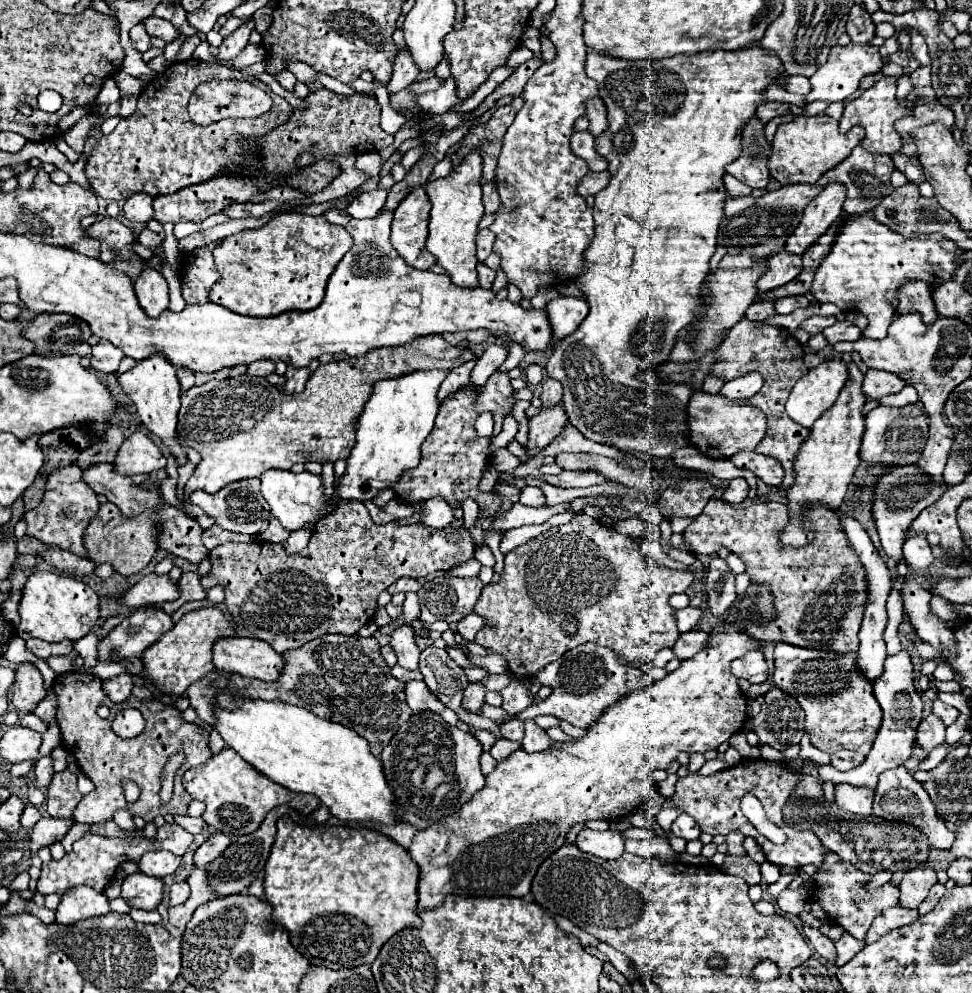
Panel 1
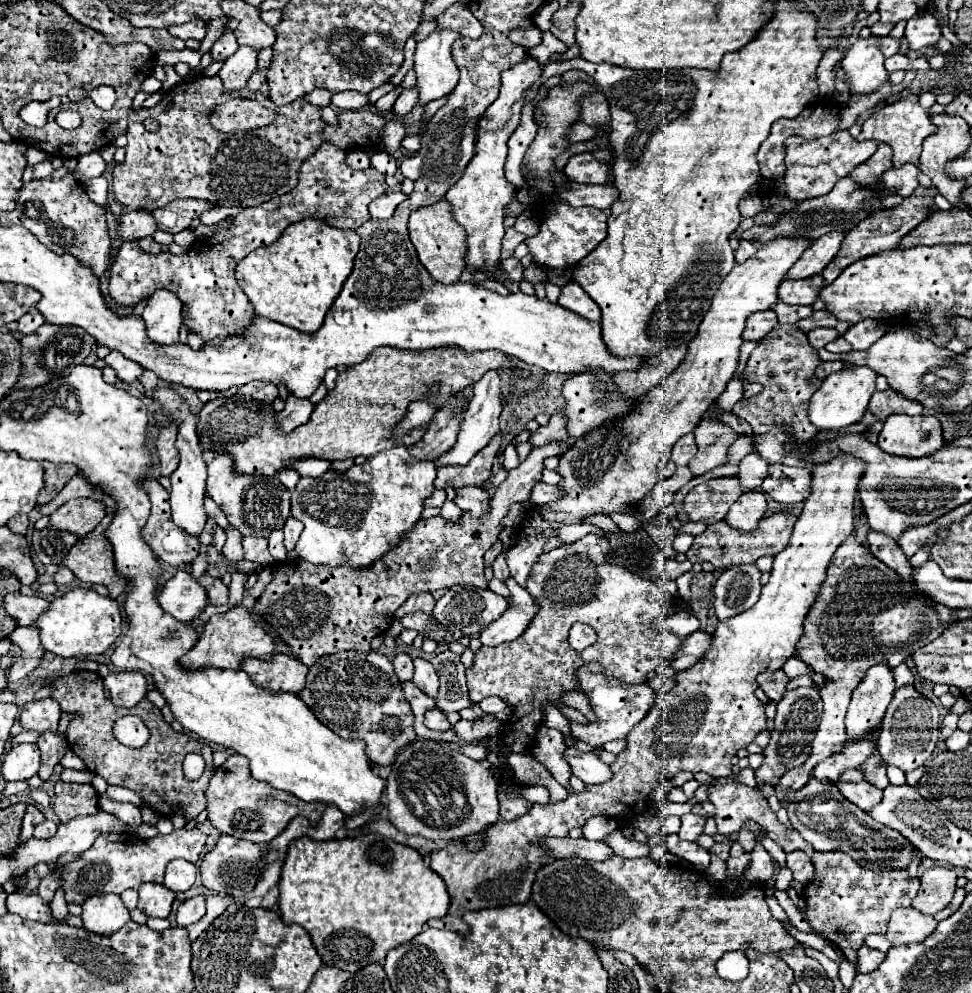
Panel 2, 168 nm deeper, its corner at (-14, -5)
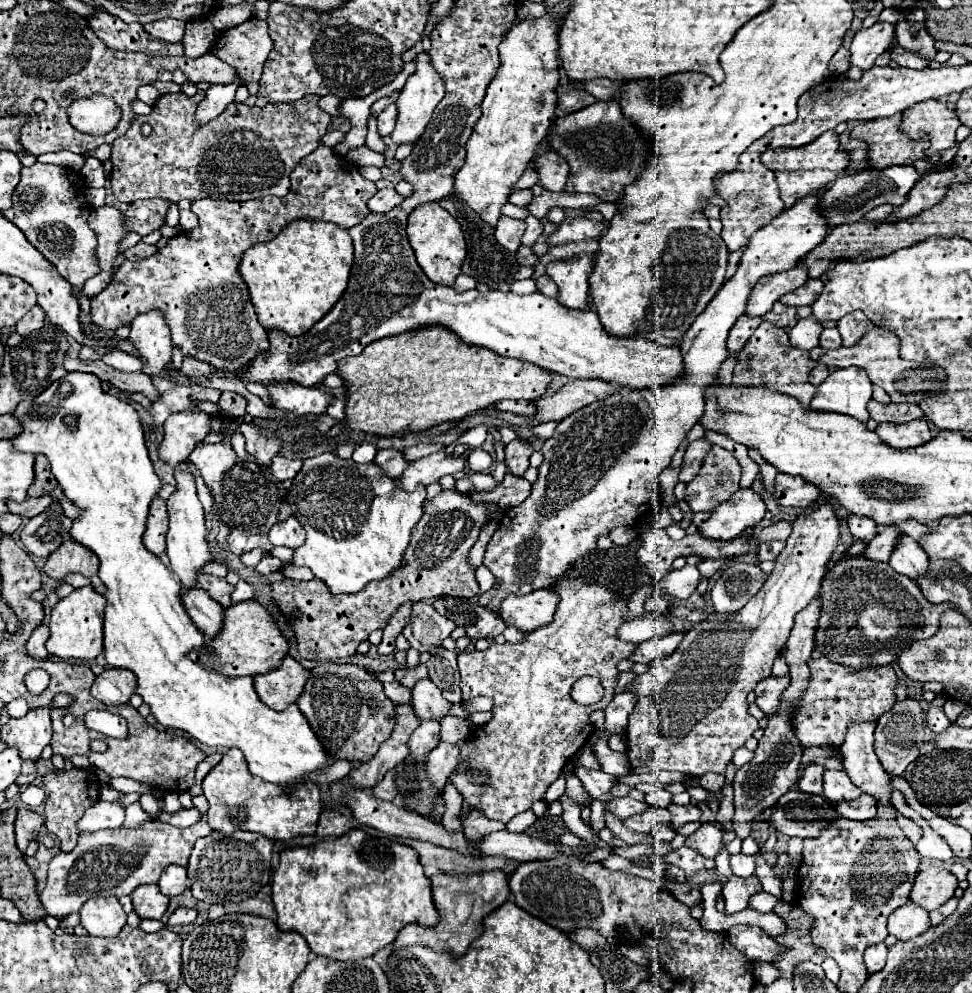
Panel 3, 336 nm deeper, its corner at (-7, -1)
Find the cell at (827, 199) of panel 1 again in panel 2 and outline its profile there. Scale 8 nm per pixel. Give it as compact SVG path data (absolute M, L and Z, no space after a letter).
M828 232L820 238L816 238L808 246L808 250L804 250L800 260L790 268L786 278L808 278L808 276L820 274L826 268L826 264L840 250L844 236L846 236L846 232Z

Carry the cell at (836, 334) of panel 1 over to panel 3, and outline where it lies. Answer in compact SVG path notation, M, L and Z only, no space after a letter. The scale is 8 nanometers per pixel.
M857 310L857 312L851 312L847 316L843 316L839 322L837 322L837 328L841 332L841 338L843 338L843 346L853 346L857 344L857 340L869 332L873 326L873 322L869 322L869 318Z

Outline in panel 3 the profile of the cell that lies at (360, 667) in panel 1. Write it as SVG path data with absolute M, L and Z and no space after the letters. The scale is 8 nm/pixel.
M317 664L311 670L305 692L299 696L297 706L301 714L307 718L315 736L321 740L325 752L329 752L333 760L371 760L381 742L385 742L395 728L395 704L385 696L381 682L375 680L373 672L367 672L365 668L353 664Z

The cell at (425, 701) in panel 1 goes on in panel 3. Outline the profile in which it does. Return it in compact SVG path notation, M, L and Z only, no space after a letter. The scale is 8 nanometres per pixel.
M435 720L421 722L419 728L409 738L409 756L407 764L425 764L427 754L439 744L439 730L441 724Z

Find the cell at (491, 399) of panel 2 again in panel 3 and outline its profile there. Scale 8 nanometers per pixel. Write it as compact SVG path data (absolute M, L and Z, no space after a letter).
M441 450L441 452L435 452L431 456L425 456L425 458L419 458L419 460L411 462L403 470L403 474L395 480L397 480L397 486L401 490L413 492L417 486L433 484L445 474L455 474L455 472L463 470L463 464L465 464L465 454L459 456L457 460L453 460L451 454Z

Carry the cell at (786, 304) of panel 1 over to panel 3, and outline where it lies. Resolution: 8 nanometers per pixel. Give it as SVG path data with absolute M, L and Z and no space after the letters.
M777 302L777 304L773 306L773 310L765 314L765 320L771 322L773 326L787 328L789 324L795 322L795 316L797 316L797 308L793 308L793 306L785 306L785 304Z

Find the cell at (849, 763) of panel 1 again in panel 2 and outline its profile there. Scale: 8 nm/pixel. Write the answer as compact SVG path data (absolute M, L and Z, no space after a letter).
M878 754L870 756L870 758L866 760L866 764L860 766L860 772L864 774L864 780L872 782L872 784L878 786L878 788L884 789L890 784L890 782L888 782L888 776L886 776L886 768L882 766L882 760L880 760Z

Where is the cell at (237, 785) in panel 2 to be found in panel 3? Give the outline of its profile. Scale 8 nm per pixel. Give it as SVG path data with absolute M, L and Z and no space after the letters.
M237 748L227 750L221 762L205 776L203 794L209 800L209 810L205 818L213 830L219 830L223 834L249 830L271 840L291 840L295 836L315 834L319 814L323 812L317 784L301 782L297 784L297 788L293 788L293 792L281 792L281 786L253 776L247 770L243 752Z

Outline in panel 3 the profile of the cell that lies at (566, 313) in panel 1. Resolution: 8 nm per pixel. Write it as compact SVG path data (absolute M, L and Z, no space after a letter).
M577 254L547 264L547 276L559 288L559 302L567 308L585 310L589 294L589 276L595 254Z

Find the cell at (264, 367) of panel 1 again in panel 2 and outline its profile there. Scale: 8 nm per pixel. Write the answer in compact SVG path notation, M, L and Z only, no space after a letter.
M254 380L250 384L244 384L238 388L240 394L248 396L248 398L254 398L254 400L260 400L260 402L274 402L274 398L278 396L278 386L272 384L272 382L264 382L264 380Z

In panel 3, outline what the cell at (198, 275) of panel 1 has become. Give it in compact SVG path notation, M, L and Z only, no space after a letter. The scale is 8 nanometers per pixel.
M319 146L317 152L311 152L305 156L305 160L301 160L301 164L297 164L297 168L293 168L291 190L283 198L265 196L261 200L247 202L211 198L197 200L191 204L191 212L197 216L199 226L173 236L165 248L157 250L153 256L141 262L125 260L113 274L111 284L101 294L91 298L91 324L101 330L117 330L131 324L137 314L149 312L149 308L159 310L169 324L173 346L177 346L183 356L207 362L213 368L225 368L225 372L237 372L249 364L253 356L265 356L265 352L269 352L267 330L259 324L247 292L247 284L239 274L239 260L243 252L257 242L273 240L287 224L295 220L325 220L341 228L353 228L355 224L361 224L361 220L369 214L367 200L375 196L375 192L375 184L371 180L365 180L355 166L349 166L347 158L333 154L333 150L327 146Z

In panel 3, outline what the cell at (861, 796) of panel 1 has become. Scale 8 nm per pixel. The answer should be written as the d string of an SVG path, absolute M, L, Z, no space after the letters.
M825 770L823 772L823 796L829 802L839 800L855 800L861 796L861 790L851 784L849 776L841 770Z

